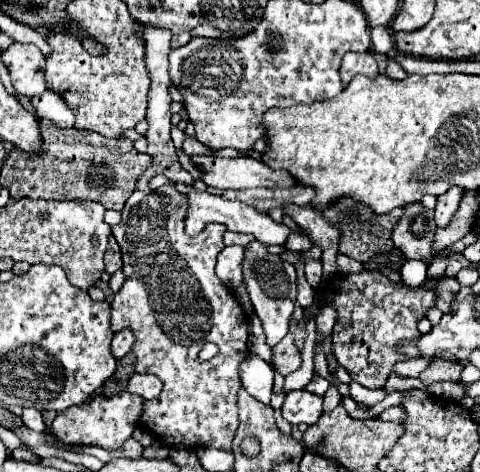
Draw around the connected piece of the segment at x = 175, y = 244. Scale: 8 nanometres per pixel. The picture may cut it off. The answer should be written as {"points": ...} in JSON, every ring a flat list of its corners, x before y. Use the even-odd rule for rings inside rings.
{"points":[[137,23,143,43,145,43,145,67,151,77,149,87,149,107,147,107,147,153,153,157,151,167,139,177,135,193,127,199,121,215,121,223,113,227,113,237,117,239,123,255,123,273,125,283,115,293,115,299,111,303,113,315,111,325,115,331,121,331,125,327,131,327,135,333,135,345,133,353,137,357,137,373,153,373,163,381,163,391,159,397,145,401,145,411,141,417,141,425,163,439,165,445,183,445,187,449,199,449,199,447,215,447,221,451,231,451,231,443,237,431,237,391,241,389,239,379,239,365,249,355,249,327,245,321,245,313,237,301,237,297,229,291,229,287,215,275,217,265,217,253,225,247,223,233,227,231,219,223,207,225,201,233,189,237,185,233,185,219,189,209,187,195,179,193,175,189,175,183,193,185,193,177,189,171,185,171,177,159,175,145,171,139,171,77,169,77,169,61,167,55,171,51,169,43,173,33,163,27,143,25],[155,175,165,175,171,185,161,187,159,191,151,191,149,181],[211,341,219,347,219,353,213,357,213,361,197,361,197,355,201,347]]}

